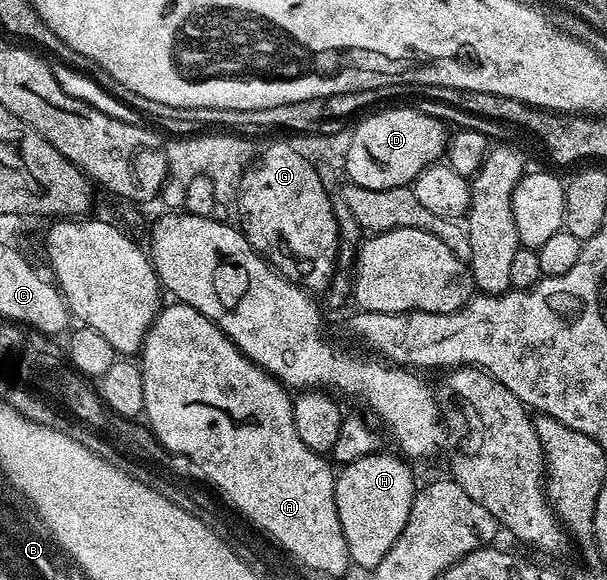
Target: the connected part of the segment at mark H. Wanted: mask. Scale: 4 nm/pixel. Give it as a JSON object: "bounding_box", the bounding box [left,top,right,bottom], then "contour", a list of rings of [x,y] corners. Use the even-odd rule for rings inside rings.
{"bounding_box":[335,450,417,564],"contour":[[[380,450],[370,452],[368,456],[358,456],[353,462],[342,465],[335,477],[337,518],[341,518],[341,530],[345,530],[349,554],[353,554],[363,564],[374,564],[386,551],[387,544],[397,542],[401,530],[405,530],[405,522],[409,522],[409,510],[415,501],[417,483],[415,484],[415,476],[411,473],[412,465],[402,455],[394,455],[390,456],[387,450]]]}

